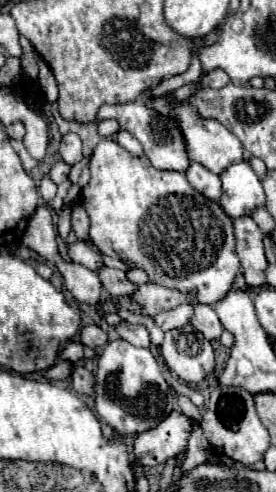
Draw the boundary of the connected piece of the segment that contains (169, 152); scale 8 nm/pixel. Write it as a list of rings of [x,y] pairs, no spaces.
[[[136,100],[130,104],[105,104],[97,113],[96,120],[106,120],[106,118],[116,118],[120,122],[120,128],[128,130],[130,134],[134,134],[138,138],[138,142],[144,148],[144,154],[148,156],[148,160],[152,162],[154,168],[158,170],[176,170],[176,172],[186,172],[190,166],[190,158],[186,152],[186,142],[184,142],[184,134],[178,126],[178,122],[170,116],[164,116],[160,112],[156,112],[154,108],[150,108],[148,104],[144,104],[146,100]]]

